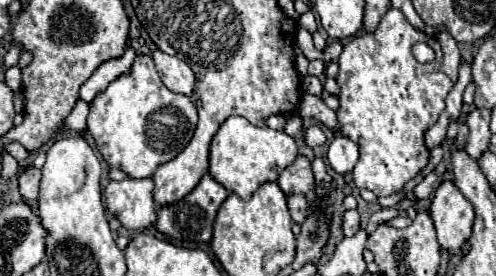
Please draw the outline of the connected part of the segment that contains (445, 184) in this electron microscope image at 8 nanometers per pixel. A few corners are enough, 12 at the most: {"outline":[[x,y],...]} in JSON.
{"outline":[[451,179],[435,189],[429,213],[441,247],[457,253],[475,211]]}

